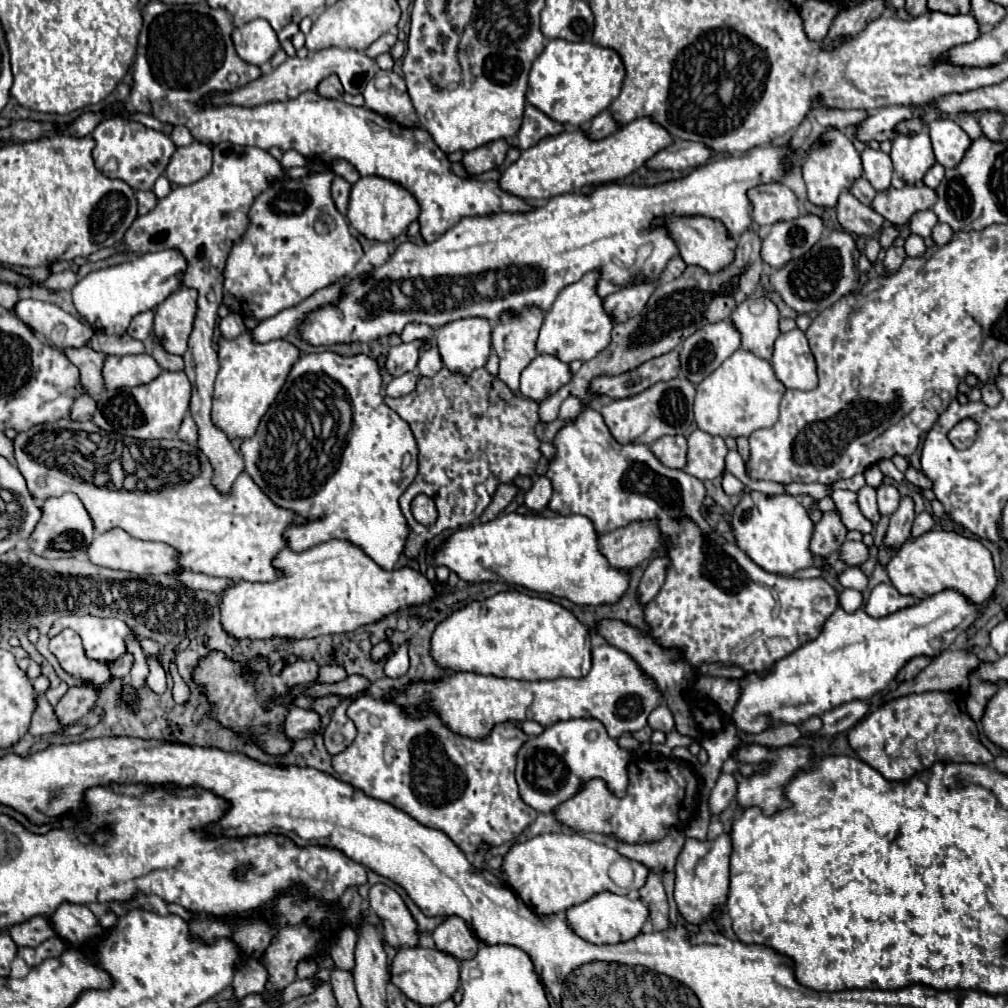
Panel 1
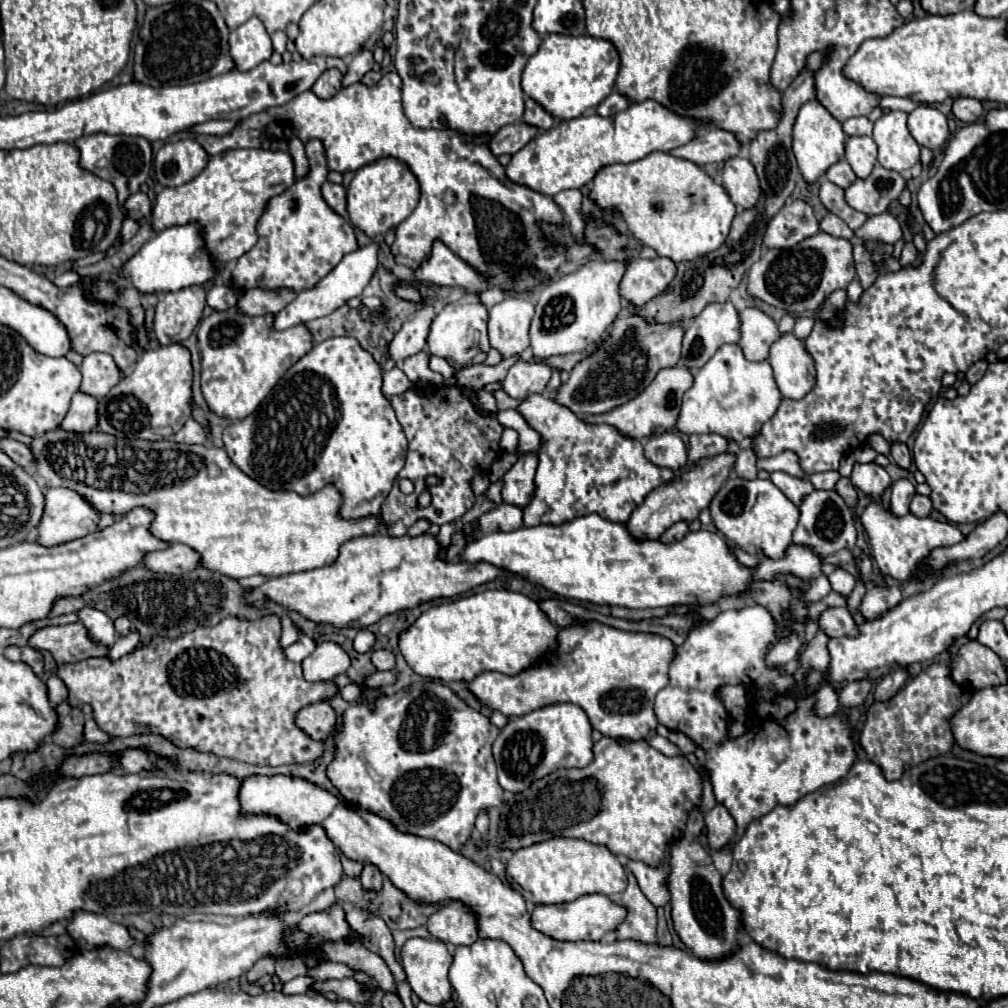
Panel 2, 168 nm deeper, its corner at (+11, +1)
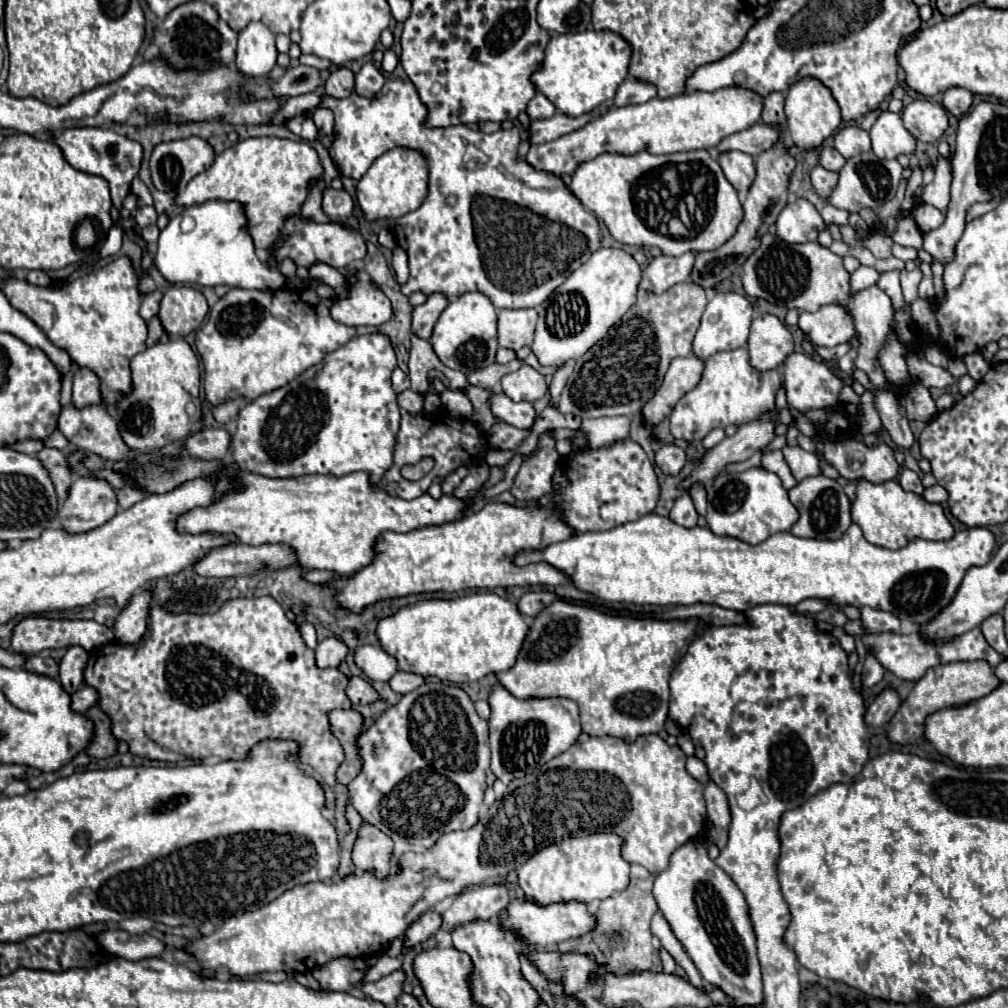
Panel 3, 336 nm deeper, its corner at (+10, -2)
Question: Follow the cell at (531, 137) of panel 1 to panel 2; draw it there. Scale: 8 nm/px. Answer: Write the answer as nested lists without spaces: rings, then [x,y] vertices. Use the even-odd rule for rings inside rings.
[[[528,95],[524,97],[524,101],[526,101],[526,111],[524,111],[524,119],[522,119],[524,123],[534,125],[534,127],[540,127],[544,131],[554,125],[554,117],[540,103],[536,103]]]

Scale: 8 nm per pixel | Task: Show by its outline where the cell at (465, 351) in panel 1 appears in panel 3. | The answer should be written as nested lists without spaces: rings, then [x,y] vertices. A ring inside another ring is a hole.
[[[479,292],[453,298],[439,316],[429,342],[445,366],[459,370],[465,376],[493,364],[497,352],[497,314],[493,304]]]

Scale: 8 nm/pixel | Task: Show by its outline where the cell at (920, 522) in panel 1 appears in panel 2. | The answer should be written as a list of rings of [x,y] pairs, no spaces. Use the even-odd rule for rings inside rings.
[[[916,495],[916,497],[912,499],[912,503],[910,503],[910,511],[912,511],[914,515],[918,515],[918,517],[930,515],[930,511],[932,511],[932,501],[930,501],[930,497],[926,497],[926,495]]]

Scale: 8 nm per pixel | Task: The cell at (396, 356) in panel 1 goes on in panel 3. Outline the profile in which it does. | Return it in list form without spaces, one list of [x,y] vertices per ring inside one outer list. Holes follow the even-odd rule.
[[[431,294],[429,300],[421,306],[415,306],[413,310],[413,326],[411,332],[423,340],[431,338],[433,326],[439,318],[439,314],[445,310],[445,306],[449,304],[449,300],[443,294]]]

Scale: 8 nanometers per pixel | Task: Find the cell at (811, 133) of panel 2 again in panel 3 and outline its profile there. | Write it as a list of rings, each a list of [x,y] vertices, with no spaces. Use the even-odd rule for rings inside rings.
[[[805,78],[801,82],[795,82],[787,96],[785,96],[785,114],[787,114],[787,126],[791,122],[791,140],[799,150],[819,150],[827,138],[831,138],[841,128],[841,114],[839,106],[821,86],[819,82],[813,82],[813,78]]]

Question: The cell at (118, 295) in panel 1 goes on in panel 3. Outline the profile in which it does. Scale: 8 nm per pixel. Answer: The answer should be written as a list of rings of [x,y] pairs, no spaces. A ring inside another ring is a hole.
[[[205,202],[201,206],[185,208],[177,214],[159,234],[155,266],[161,276],[171,284],[201,284],[201,286],[231,286],[231,288],[257,288],[257,290],[279,290],[285,284],[281,272],[267,268],[257,256],[253,242],[247,234],[245,216],[237,202]],[[183,216],[195,220],[191,232],[181,230]]]

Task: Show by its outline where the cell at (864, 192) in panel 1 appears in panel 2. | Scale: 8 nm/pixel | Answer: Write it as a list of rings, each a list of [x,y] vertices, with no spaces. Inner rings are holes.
[[[840,159],[838,163],[834,163],[834,165],[826,171],[826,179],[832,181],[832,183],[836,183],[838,187],[846,189],[846,187],[856,179],[856,175],[854,175],[852,167],[850,167],[844,159]]]

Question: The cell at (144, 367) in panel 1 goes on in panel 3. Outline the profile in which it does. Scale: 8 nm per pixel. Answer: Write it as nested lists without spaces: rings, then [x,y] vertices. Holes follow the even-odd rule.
[[[77,368],[73,378],[73,404],[77,408],[101,404],[101,380],[89,368]]]

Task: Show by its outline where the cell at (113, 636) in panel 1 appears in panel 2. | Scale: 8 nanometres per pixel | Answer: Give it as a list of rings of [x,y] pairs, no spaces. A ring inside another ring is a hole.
[[[84,607],[78,611],[78,617],[94,641],[98,641],[106,647],[112,647],[116,633],[114,633],[114,621],[108,619],[108,615],[104,615],[102,611],[96,611],[92,607]]]

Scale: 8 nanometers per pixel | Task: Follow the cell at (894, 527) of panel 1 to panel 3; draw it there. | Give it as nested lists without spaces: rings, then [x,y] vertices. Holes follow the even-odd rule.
[[[901,470],[901,474],[899,474],[899,484],[901,484],[903,490],[913,492],[913,494],[923,494],[923,490],[925,490],[925,488],[921,486],[919,476],[917,476],[915,472],[911,472],[911,470]]]

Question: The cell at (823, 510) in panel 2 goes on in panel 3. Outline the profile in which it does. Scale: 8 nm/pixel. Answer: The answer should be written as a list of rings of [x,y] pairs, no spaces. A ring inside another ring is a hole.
[[[813,476],[801,480],[793,490],[789,490],[789,500],[799,510],[799,520],[791,528],[795,536],[803,538],[819,538],[819,540],[839,540],[851,524],[851,504],[843,492],[843,486],[837,480],[827,476]]]

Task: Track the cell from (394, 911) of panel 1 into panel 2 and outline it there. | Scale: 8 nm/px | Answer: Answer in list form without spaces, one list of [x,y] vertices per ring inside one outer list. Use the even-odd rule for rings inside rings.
[[[366,863],[366,865],[364,865],[360,877],[362,877],[362,885],[364,885],[364,889],[378,891],[378,889],[382,887],[382,879],[384,879],[384,875],[382,875],[380,869],[378,869],[376,865],[372,865],[372,863]]]

